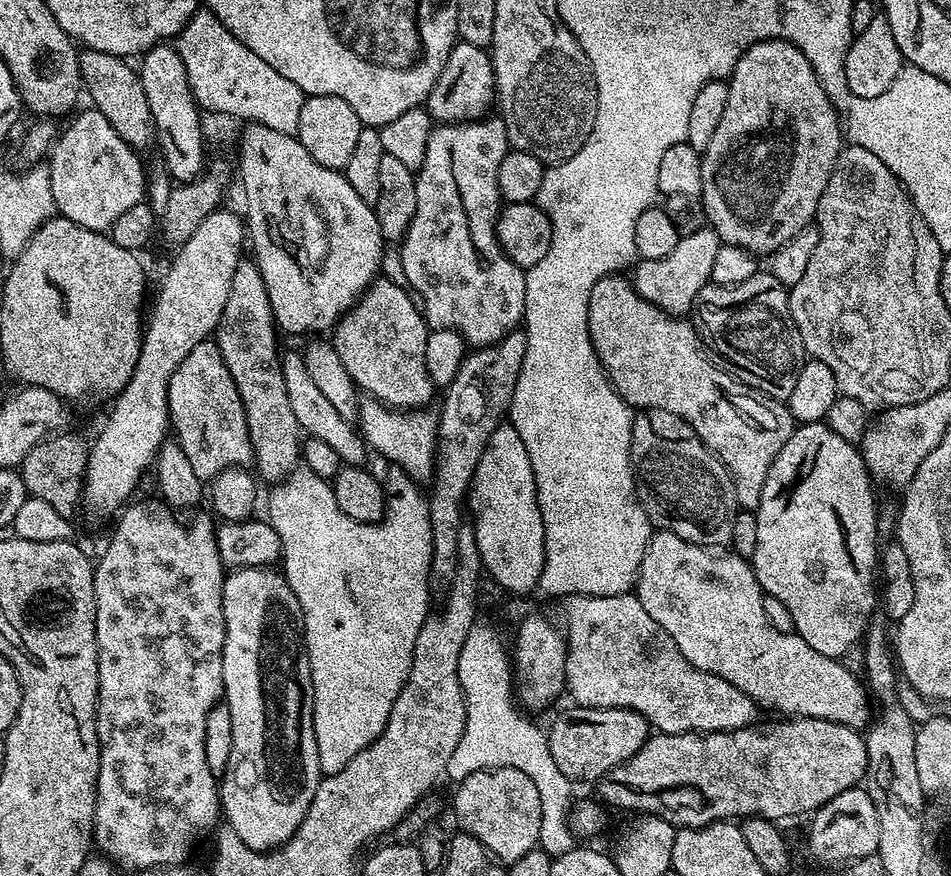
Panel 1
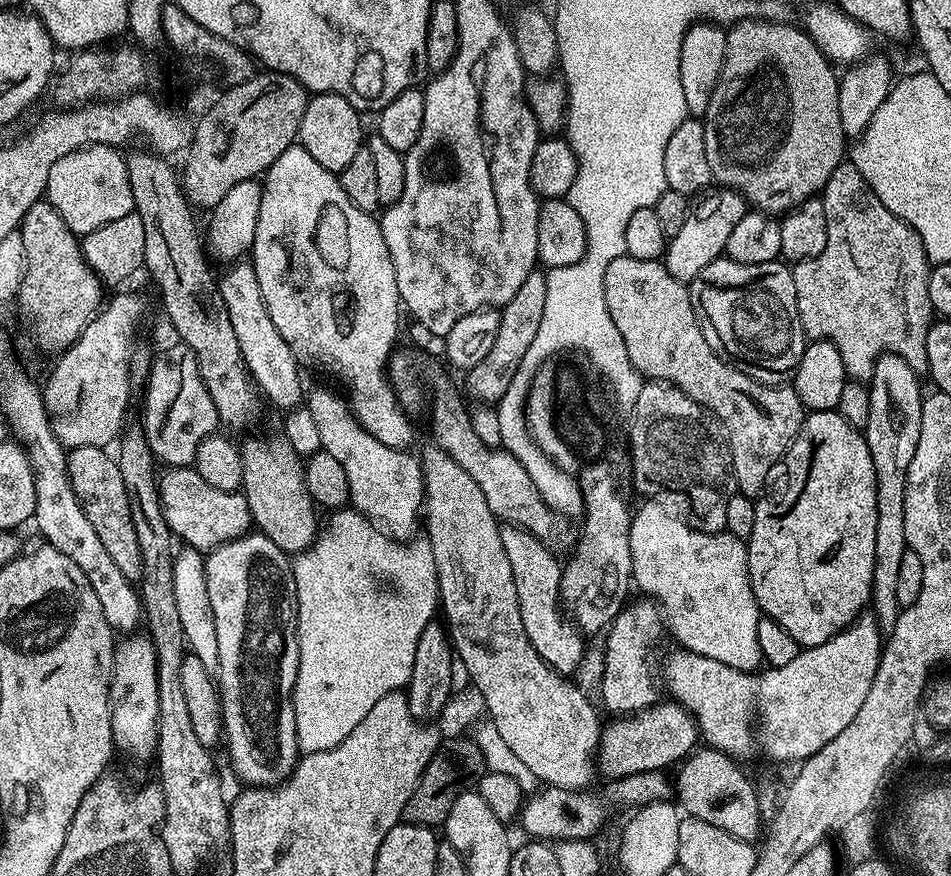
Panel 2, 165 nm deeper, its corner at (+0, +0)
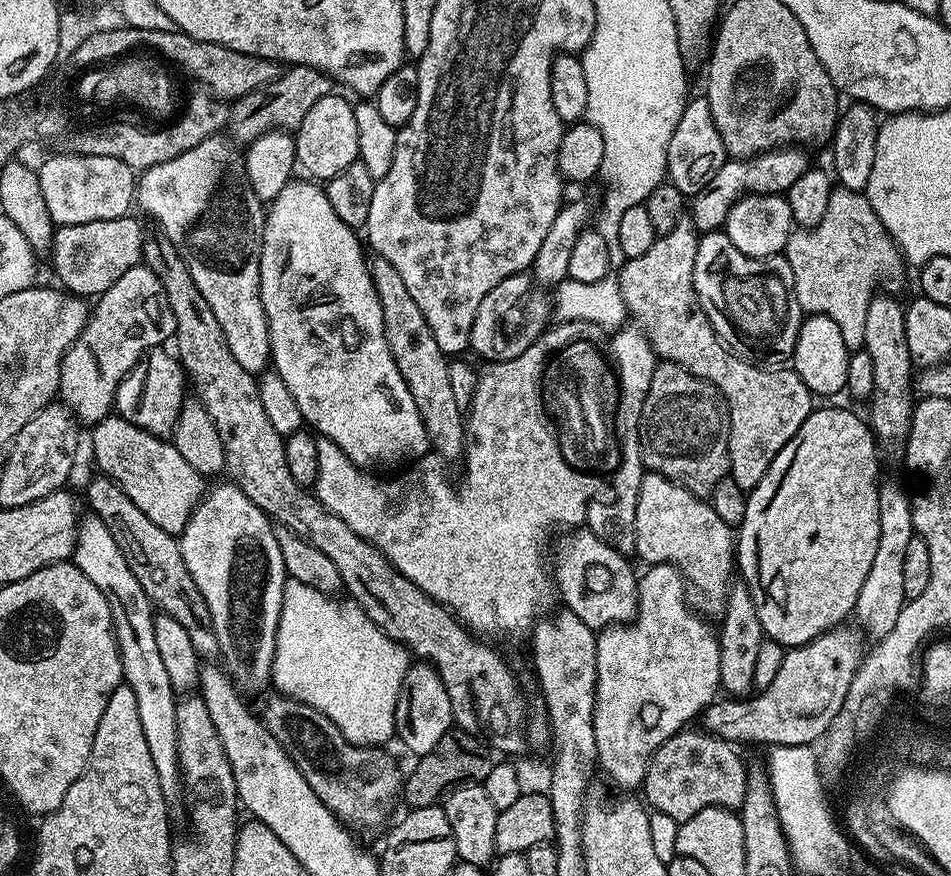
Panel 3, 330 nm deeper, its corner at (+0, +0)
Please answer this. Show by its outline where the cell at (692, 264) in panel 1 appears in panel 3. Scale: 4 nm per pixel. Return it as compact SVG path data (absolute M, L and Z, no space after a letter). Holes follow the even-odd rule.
M785 146L777 148L770 152L763 152L757 156L741 156L739 158L729 158L725 160L722 170L718 170L718 174L714 174L714 178L710 178L710 182L706 182L704 189L690 200L690 219L692 227L697 233L715 232L723 229L724 224L728 220L730 210L738 203L743 196L749 194L784 194L787 193L790 186L794 186L794 182L798 182L798 178L802 178L802 174L806 174L810 167L810 161L803 147Z

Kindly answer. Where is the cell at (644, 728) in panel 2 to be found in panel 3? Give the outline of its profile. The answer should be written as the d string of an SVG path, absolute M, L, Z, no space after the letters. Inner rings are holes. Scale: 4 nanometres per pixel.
M856 626L846 627L831 628L801 648L787 649L774 682L759 689L749 704L744 698L713 700L702 713L703 731L729 742L753 740L763 746L815 745L842 710L852 680L866 655L865 633Z

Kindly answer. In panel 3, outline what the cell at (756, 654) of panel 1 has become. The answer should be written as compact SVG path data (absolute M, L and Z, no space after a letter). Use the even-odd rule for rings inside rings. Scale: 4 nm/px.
M645 471L642 486L638 490L638 510L636 511L636 550L645 565L673 564L679 568L681 576L689 585L692 584L709 600L719 605L727 596L734 577L734 532L718 514L714 514L711 503L707 499L694 495L680 484L666 478L658 472Z

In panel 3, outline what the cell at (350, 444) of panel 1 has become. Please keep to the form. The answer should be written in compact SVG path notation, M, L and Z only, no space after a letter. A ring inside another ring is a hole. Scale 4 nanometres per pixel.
M224 134L206 138L184 154L178 154L178 158L170 158L170 162L158 162L158 166L143 169L134 200L150 219L160 223L163 239L169 240L184 259L194 286L210 302L210 310L214 310L214 318L218 318L218 326L226 334L230 354L234 354L242 370L263 373L272 358L268 319L260 297L260 248L264 244L266 208L250 186L241 149Z

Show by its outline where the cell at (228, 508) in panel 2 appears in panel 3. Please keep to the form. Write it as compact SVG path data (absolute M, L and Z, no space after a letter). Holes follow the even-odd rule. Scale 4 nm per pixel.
M109 414L91 429L92 456L101 473L109 476L115 484L130 494L130 502L162 530L179 534L183 532L188 515L200 503L205 491L206 480L178 454L171 439L155 436L134 426L121 416Z

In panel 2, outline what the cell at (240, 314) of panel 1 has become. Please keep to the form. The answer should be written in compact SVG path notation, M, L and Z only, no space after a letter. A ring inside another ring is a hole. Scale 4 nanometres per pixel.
M280 434L262 442L258 440L248 441L246 446L243 445L242 455L244 458L242 491L250 506L253 525L263 536L270 538L270 542L274 542L274 546L278 546L284 552L289 554L305 552L316 541L318 523L316 524L317 509L312 503L312 495L308 493L308 487L304 481L302 457L292 449L290 442L286 442L283 435Z

